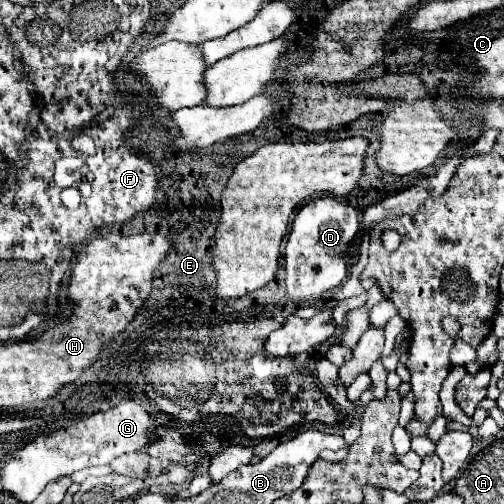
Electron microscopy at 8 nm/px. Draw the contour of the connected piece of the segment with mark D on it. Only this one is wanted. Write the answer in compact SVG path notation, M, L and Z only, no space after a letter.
M319 197L303 205L295 219L285 245L285 273L287 273L287 293L299 303L315 303L325 297L325 293L339 285L355 257L351 257L351 247L355 247L355 237L361 235L361 211L341 203L335 197Z

